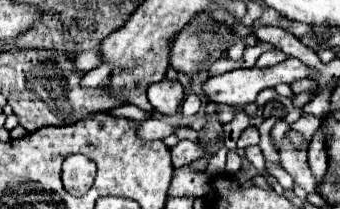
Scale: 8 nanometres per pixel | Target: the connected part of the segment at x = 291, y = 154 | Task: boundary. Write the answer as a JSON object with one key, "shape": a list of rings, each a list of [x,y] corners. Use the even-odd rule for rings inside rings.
{"shape":[[[287,137],[281,143],[275,143],[275,149],[279,153],[279,163],[283,165],[283,169],[307,193],[315,193],[315,179],[307,165],[307,147],[309,147],[309,141],[303,141],[303,145],[297,147]]]}

